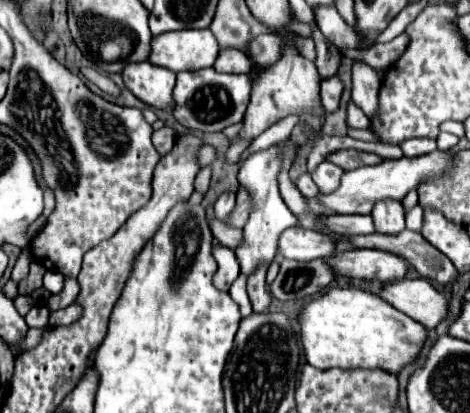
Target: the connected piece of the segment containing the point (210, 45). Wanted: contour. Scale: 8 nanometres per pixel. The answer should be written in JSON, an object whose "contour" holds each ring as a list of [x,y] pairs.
{"contour":[[[172,31],[152,39],[152,51],[148,61],[166,67],[174,73],[198,71],[200,67],[212,67],[218,59],[220,45],[212,31]]]}

